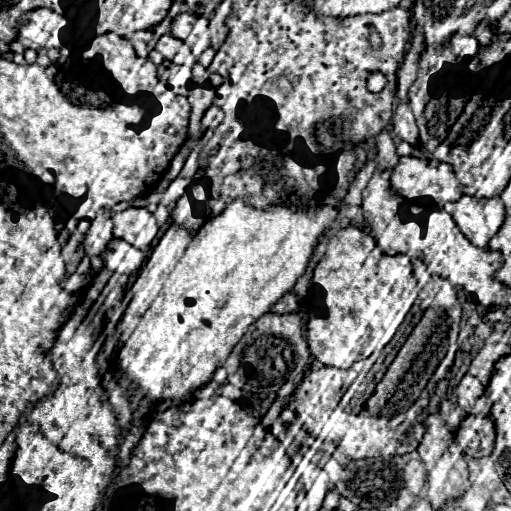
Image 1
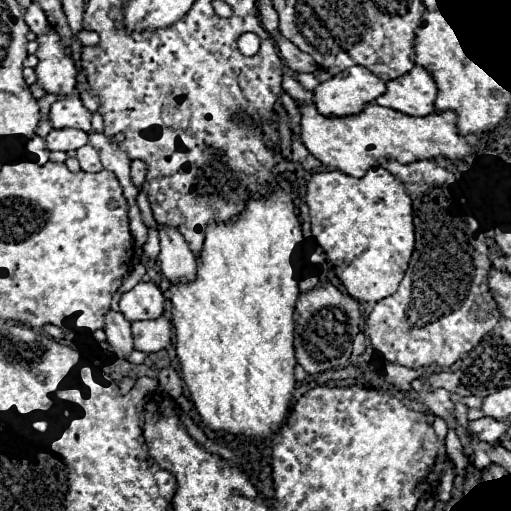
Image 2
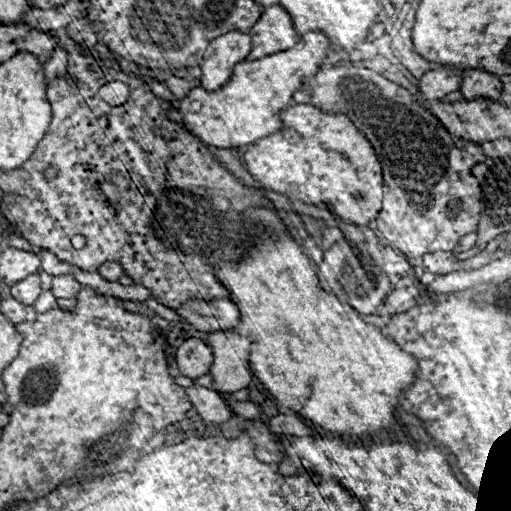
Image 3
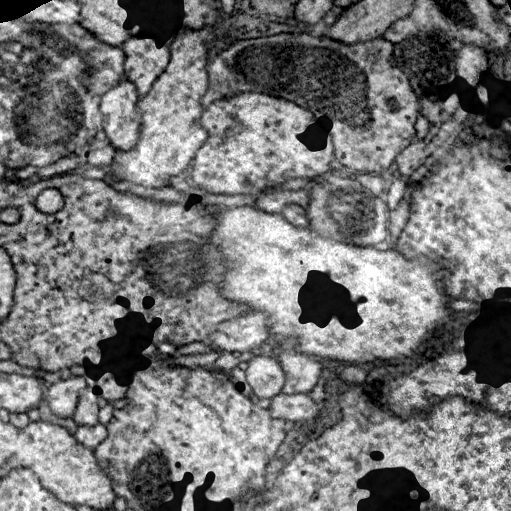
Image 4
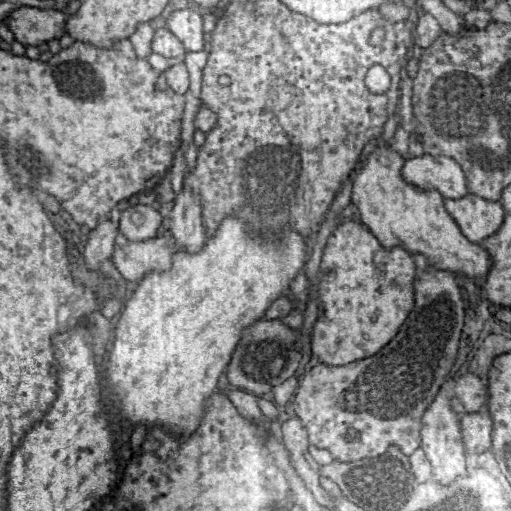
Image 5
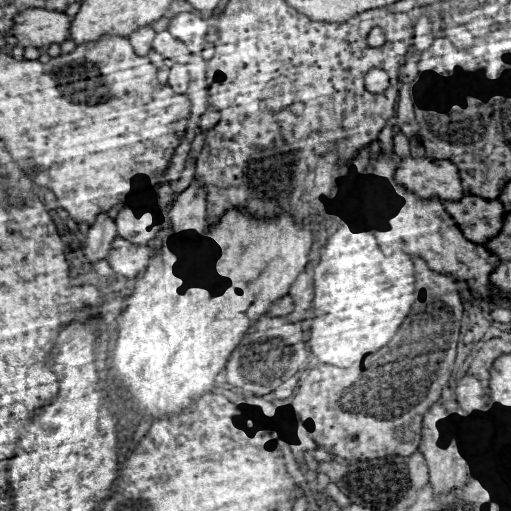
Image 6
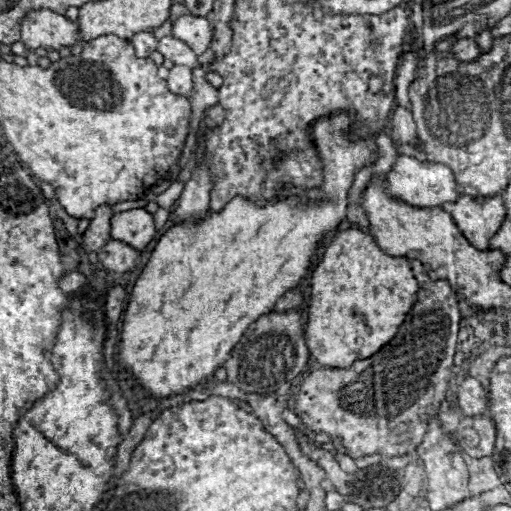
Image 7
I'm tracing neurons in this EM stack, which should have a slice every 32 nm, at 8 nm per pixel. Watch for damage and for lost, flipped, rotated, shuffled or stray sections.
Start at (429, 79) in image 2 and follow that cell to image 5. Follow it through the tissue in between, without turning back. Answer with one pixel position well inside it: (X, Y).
(478, 219)

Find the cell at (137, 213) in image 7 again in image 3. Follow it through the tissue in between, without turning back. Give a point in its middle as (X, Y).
(194, 358)

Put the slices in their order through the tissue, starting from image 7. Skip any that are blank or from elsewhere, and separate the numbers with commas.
7, 1, 2, 6, 4, 5, 3

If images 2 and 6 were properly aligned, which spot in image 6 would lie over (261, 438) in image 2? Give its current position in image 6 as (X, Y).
(151, 405)

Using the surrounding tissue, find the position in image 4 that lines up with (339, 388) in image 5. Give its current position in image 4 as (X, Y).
(352, 132)

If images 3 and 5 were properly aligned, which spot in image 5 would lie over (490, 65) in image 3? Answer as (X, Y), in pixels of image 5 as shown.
(499, 434)

